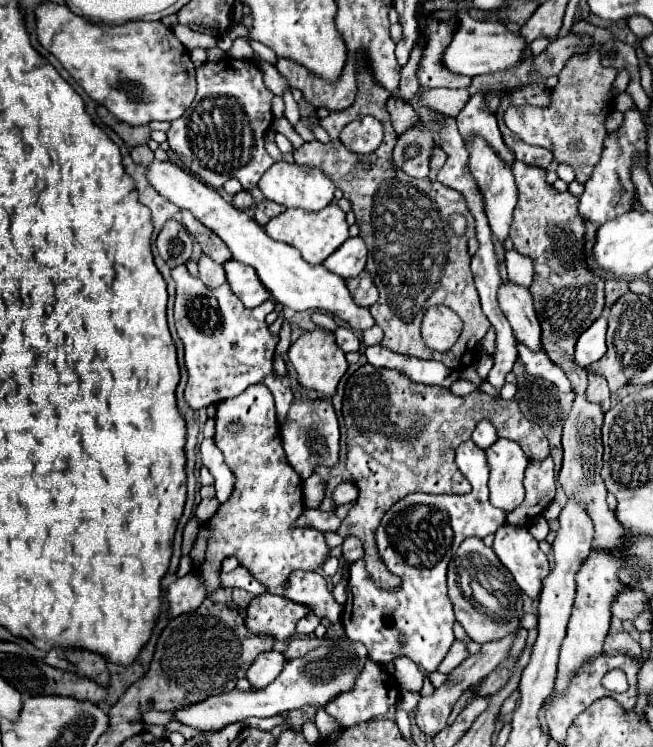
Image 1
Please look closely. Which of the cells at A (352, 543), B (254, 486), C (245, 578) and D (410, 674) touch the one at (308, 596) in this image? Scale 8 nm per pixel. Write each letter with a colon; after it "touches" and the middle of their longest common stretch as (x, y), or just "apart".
A: apart
B: touches (292, 572)
C: apart
D: apart

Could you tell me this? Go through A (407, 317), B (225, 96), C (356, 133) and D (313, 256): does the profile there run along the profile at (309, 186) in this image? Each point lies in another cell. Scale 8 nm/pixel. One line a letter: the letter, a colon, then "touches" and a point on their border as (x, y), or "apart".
A: touches (318, 169)
B: touches (263, 174)
C: apart
D: touches (308, 210)

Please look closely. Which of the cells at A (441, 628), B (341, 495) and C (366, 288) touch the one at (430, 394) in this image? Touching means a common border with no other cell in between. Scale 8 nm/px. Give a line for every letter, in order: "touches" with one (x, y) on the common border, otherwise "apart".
A: touches (397, 501)
B: touches (357, 491)
C: apart

